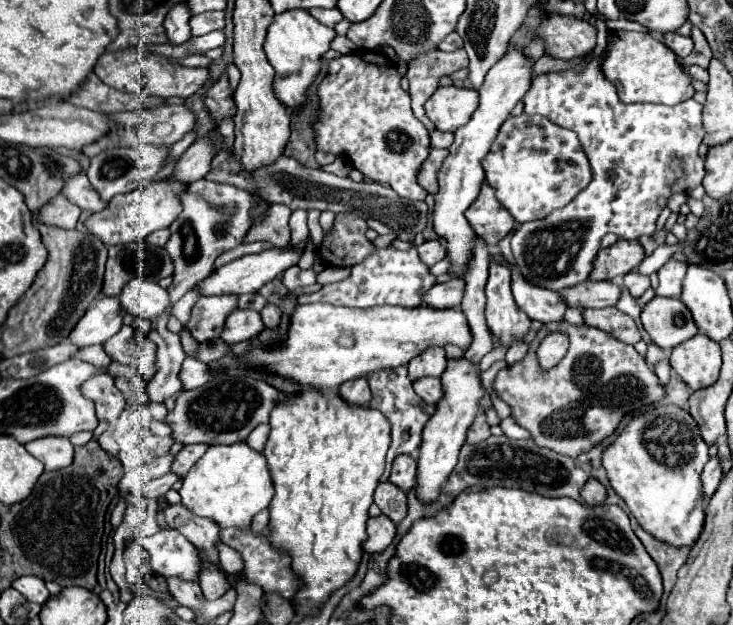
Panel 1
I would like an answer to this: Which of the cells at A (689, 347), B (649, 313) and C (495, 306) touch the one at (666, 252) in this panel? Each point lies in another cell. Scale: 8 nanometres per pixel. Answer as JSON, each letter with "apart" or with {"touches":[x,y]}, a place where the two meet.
{"A":"apart","B":"apart","C":"apart"}

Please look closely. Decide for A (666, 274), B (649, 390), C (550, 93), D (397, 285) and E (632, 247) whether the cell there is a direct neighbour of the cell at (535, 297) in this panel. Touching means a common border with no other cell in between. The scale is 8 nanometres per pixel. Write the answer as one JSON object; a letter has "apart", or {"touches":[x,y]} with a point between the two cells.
{"A":"apart","B":{"touches":[553,322]},"C":{"touches":[533,284]},"D":"apart","E":"apart"}

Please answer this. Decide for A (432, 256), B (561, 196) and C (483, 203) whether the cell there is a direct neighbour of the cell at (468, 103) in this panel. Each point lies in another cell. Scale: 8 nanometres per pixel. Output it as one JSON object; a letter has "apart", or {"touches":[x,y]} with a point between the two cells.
{"A":"apart","B":"apart","C":"apart"}

